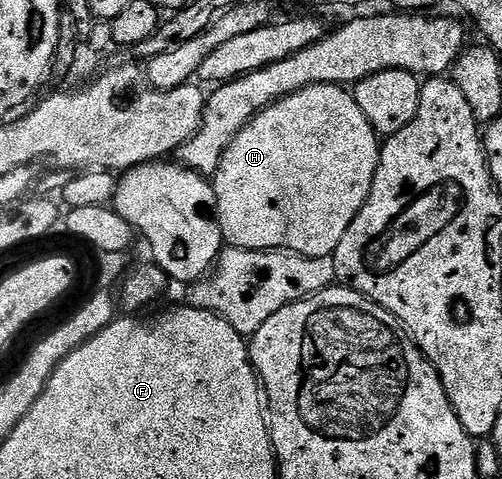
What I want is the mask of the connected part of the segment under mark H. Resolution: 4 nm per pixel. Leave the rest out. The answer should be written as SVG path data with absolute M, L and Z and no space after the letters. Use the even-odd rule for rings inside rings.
M307 85L296 93L275 101L272 105L260 110L249 121L248 126L230 143L230 147L222 155L220 165L214 174L216 191L216 219L225 242L234 249L263 249L265 251L287 251L303 257L331 257L336 252L338 243L342 243L342 235L346 235L346 227L354 223L358 211L366 203L370 195L370 187L374 183L376 168L380 162L382 141L375 129L362 115L355 96L347 88L339 85Z

